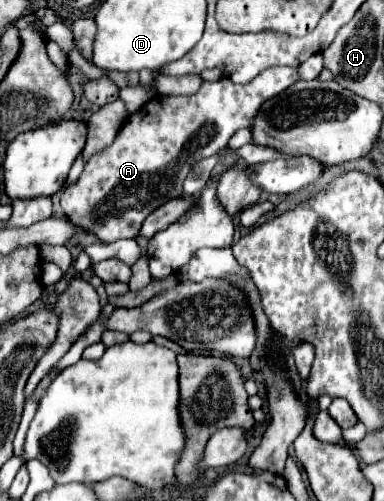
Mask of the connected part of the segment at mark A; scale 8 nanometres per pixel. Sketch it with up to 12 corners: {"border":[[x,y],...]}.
{"border":[[299,67],[153,97],[63,189],[71,225],[135,239]]}

